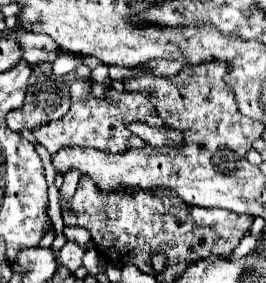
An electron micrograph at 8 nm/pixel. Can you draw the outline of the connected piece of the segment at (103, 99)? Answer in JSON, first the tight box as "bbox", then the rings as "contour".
{"bbox":[34,79,164,155],"contour":[[[90,79],[72,83],[70,91],[72,91],[70,111],[64,117],[50,121],[48,125],[34,131],[36,141],[42,147],[46,147],[46,151],[50,155],[56,155],[64,147],[86,147],[86,149],[96,149],[96,151],[104,151],[104,153],[124,153],[126,143],[132,135],[126,129],[128,123],[148,121],[148,125],[152,125],[152,127],[164,125],[160,121],[160,117],[156,115],[156,107],[142,93],[120,93],[112,87],[96,85]]]}

